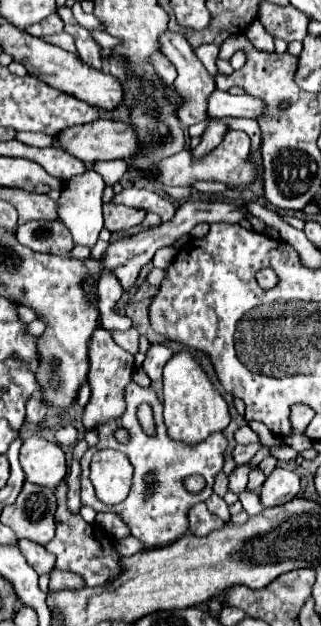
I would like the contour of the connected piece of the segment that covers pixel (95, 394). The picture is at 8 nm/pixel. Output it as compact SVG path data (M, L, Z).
M97 329L89 343L89 361L91 361L91 369L89 369L87 381L91 385L91 401L87 403L87 407L83 411L83 425L87 431L93 431L97 423L115 419L123 413L123 409L125 409L123 389L131 381L131 375L133 375L133 355L127 353L125 349L121 349L113 341L109 331Z

